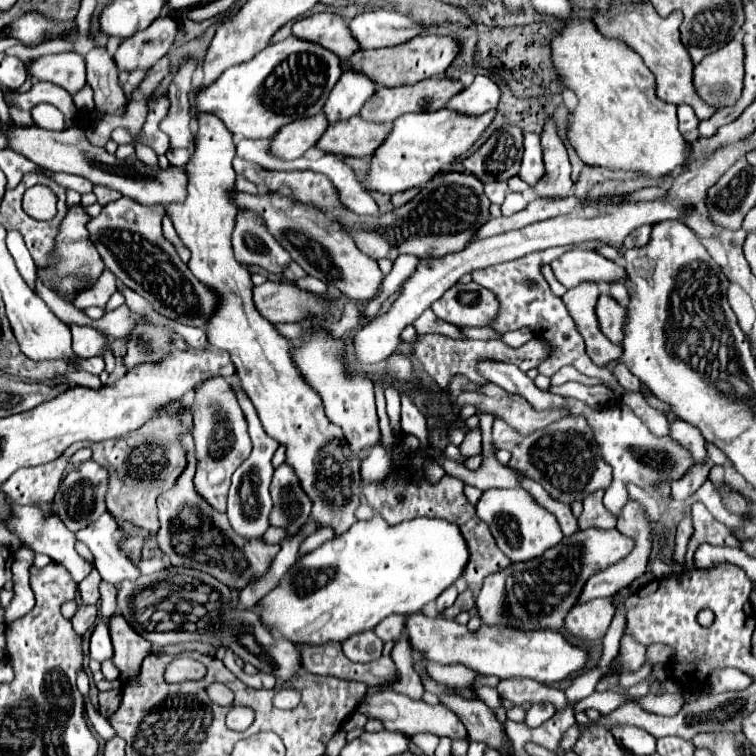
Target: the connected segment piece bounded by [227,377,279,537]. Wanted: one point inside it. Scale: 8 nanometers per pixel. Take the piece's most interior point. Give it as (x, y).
(249, 507)

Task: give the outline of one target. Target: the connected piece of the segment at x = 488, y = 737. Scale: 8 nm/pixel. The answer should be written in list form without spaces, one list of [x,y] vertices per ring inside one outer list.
[[[455,691],[441,693],[439,701],[459,715],[459,719],[469,731],[467,735],[471,737],[471,741],[487,741],[489,747],[499,749],[507,739],[499,721],[495,719],[495,713],[483,701],[465,699]]]

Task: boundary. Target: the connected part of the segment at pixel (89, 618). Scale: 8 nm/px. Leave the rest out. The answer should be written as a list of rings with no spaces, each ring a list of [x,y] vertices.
[[[81,605],[81,607],[77,607],[75,615],[71,617],[73,629],[79,635],[83,635],[95,623],[95,617],[97,617],[97,607],[95,605]]]

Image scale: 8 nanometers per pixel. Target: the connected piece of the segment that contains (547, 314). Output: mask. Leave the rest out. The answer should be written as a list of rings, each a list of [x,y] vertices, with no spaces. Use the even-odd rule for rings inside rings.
[[[553,247],[553,249],[547,249],[547,251],[539,251],[539,253],[531,253],[531,255],[525,255],[525,257],[519,257],[519,259],[513,259],[513,261],[507,261],[507,263],[501,263],[501,265],[491,265],[491,267],[485,267],[485,269],[479,269],[479,271],[471,271],[473,275],[473,281],[491,289],[499,303],[501,303],[501,311],[497,315],[497,319],[491,323],[493,329],[497,329],[499,333],[507,333],[507,331],[513,331],[513,329],[521,329],[521,327],[531,327],[535,337],[539,339],[545,339],[549,341],[555,349],[553,353],[547,357],[547,361],[543,361],[539,365],[539,373],[541,375],[547,375],[551,377],[555,371],[559,371],[563,365],[573,365],[575,369],[579,369],[581,373],[589,375],[589,377],[599,377],[603,379],[603,383],[607,387],[613,389],[613,393],[623,401],[627,403],[641,419],[645,419],[645,423],[649,425],[649,429],[655,433],[655,435],[669,435],[669,427],[667,427],[667,419],[655,411],[653,407],[647,405],[647,401],[643,399],[643,395],[639,391],[625,391],[613,377],[613,373],[605,371],[605,369],[599,369],[591,359],[589,355],[585,353],[585,343],[583,343],[583,337],[579,335],[579,331],[575,329],[575,323],[573,319],[569,317],[567,309],[565,309],[565,303],[551,295],[551,289],[545,281],[545,277],[541,275],[541,263],[551,263],[553,259],[557,259],[559,255],[563,255],[567,249],[571,247]]]

